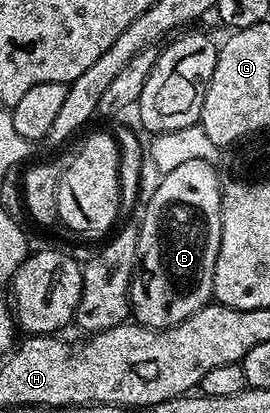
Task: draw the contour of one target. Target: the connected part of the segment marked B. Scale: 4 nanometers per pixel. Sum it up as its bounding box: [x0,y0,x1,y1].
[129,160,221,328]

